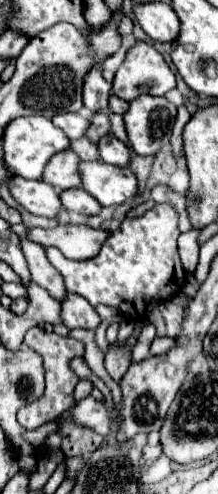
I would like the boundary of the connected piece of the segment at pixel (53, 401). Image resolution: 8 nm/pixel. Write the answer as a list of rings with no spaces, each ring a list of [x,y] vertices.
[[[32,327],[26,337],[24,343],[28,347],[32,347],[34,351],[38,351],[44,359],[44,367],[46,367],[46,393],[42,395],[42,399],[38,399],[38,403],[32,403],[30,407],[22,407],[22,411],[18,413],[18,421],[26,427],[26,429],[38,429],[40,425],[60,417],[64,411],[68,411],[74,403],[74,387],[78,385],[78,375],[70,369],[70,361],[74,357],[82,357],[84,355],[84,345],[72,337],[60,337],[56,333],[44,333],[40,327]]]

